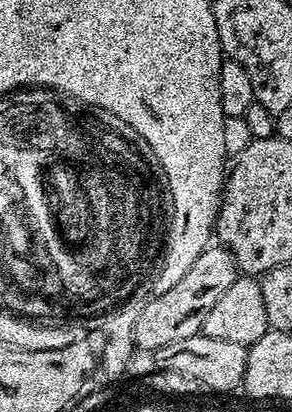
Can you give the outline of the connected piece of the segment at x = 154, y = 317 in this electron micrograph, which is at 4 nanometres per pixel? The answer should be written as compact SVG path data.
M224 247L205 249L203 255L199 255L199 259L191 263L187 275L183 275L183 279L175 283L175 287L153 295L142 309L136 310L134 346L138 350L156 351L167 347L167 343L179 343L179 339L191 339L191 335L201 332L201 324L207 311L215 307L219 295L223 295L223 291L227 291L227 287L231 287L231 283L235 283L238 276L237 264L228 249Z

